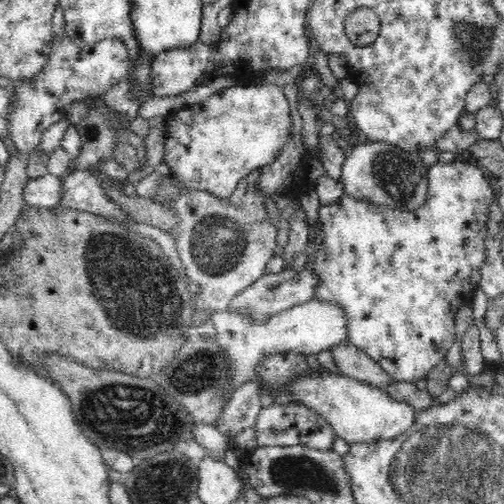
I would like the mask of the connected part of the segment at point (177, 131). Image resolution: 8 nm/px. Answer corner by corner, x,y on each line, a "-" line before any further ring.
238,84
212,94
204,102
191,103
188,108
181,105
172,106
165,117
168,128
162,160
167,164
174,180
180,181
184,192
206,191
222,199
232,196
240,179
245,178
251,170
260,170
276,160
292,128
290,104
282,88
275,85
256,87
253,84

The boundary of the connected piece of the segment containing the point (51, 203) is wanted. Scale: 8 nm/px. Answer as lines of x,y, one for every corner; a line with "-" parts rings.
46,173
28,180
23,192
25,205
50,209
56,207
61,198
63,184
58,177

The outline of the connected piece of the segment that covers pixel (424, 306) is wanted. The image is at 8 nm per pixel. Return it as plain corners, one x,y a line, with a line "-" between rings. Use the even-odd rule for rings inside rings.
448,162
448,163
436,163
432,167
429,167
428,170
428,189
427,189
427,200
424,205
421,205
420,208
413,209
412,211
403,211
402,209
394,209
386,206
376,206
374,204
367,204
366,202
360,202
351,198
350,196
342,196
336,200
335,204
330,204
330,206
321,206
318,212
318,219
316,221
316,227
319,230
316,234
312,233
312,228
309,231
309,242
307,244
307,248
313,248
315,250
315,254
312,256
308,256
306,261
306,266
304,269
310,269
310,273
312,273
312,277
316,279
316,286
314,286
314,298
317,302
324,302
325,304
334,304
339,308
342,308
344,312
345,318
347,319
346,323
346,340
354,345
356,345
360,350
363,350
372,360
376,361
388,375
390,375
394,380
398,382
407,382
407,383
416,383
418,380
422,380
425,376
434,368
438,363
441,363
448,350
450,350
452,343
454,341
454,316
456,316
456,312
464,306
464,304
471,303
472,292
479,288
479,282
481,280
481,270
484,261
486,260
486,240
488,240
488,227
487,223
490,220
490,206
493,204
493,192
486,182
486,178
484,178
486,174
484,170
476,165
468,164
468,162

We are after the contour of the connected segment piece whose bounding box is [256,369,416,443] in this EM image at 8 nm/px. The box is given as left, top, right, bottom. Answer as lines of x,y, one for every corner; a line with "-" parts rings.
327,369
308,370
306,374
294,374
286,380
283,390
275,384
266,384
258,380
260,403
262,408
272,405
304,405
312,409
315,415
324,417
334,434
350,442
374,442
386,438
396,438
406,432
415,420
415,408
404,401
392,400
381,387
371,387
346,375
330,373

